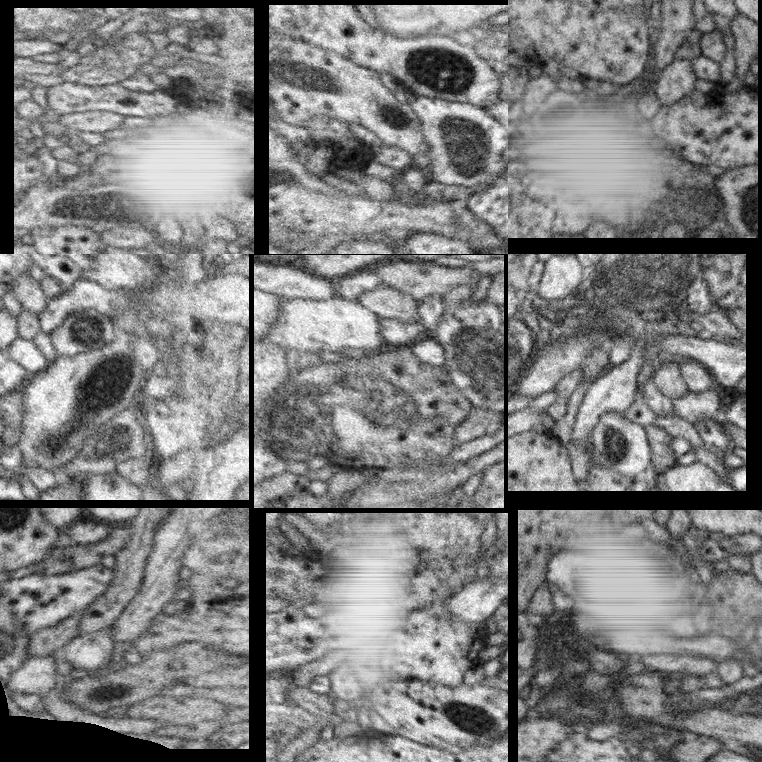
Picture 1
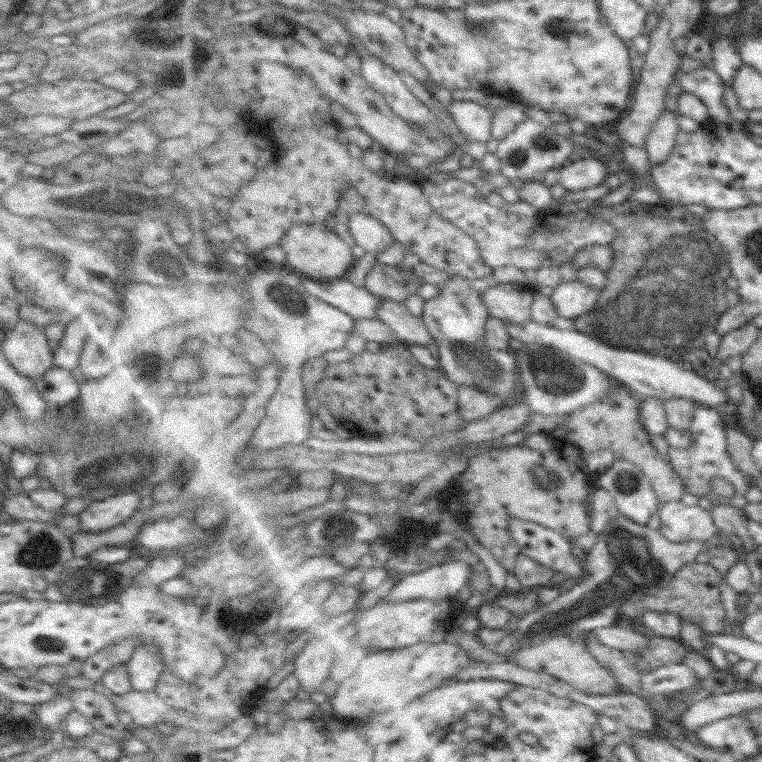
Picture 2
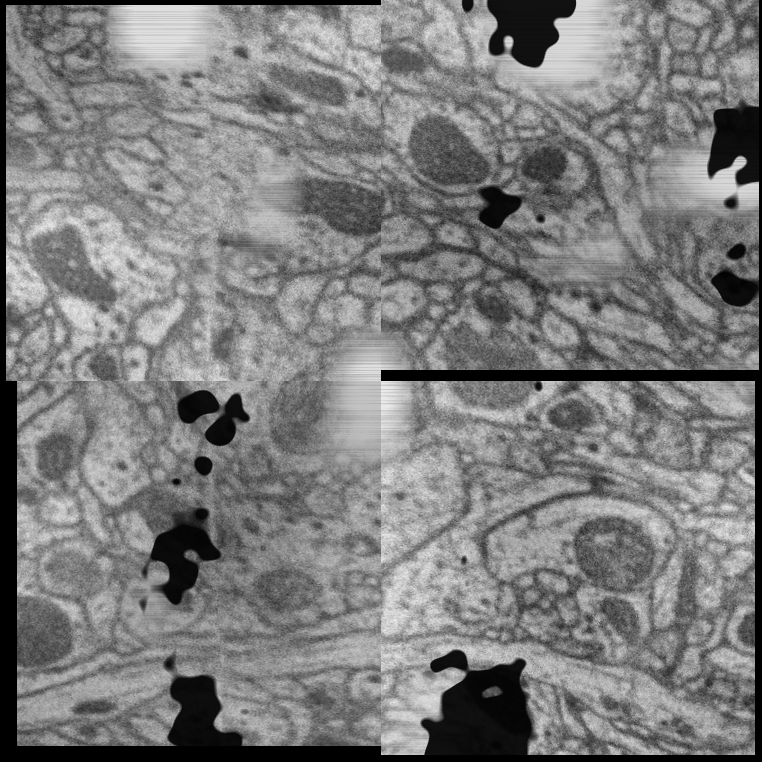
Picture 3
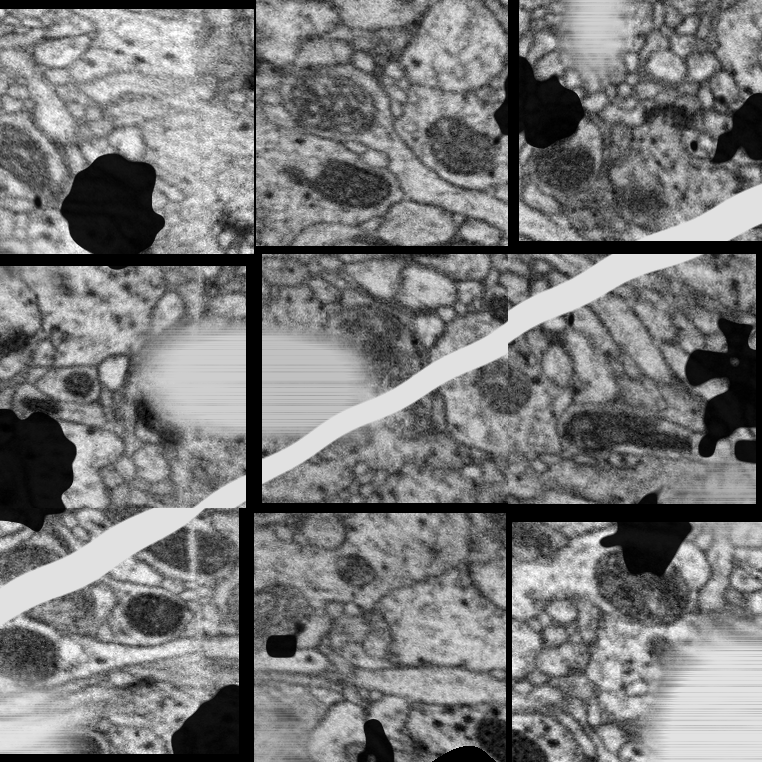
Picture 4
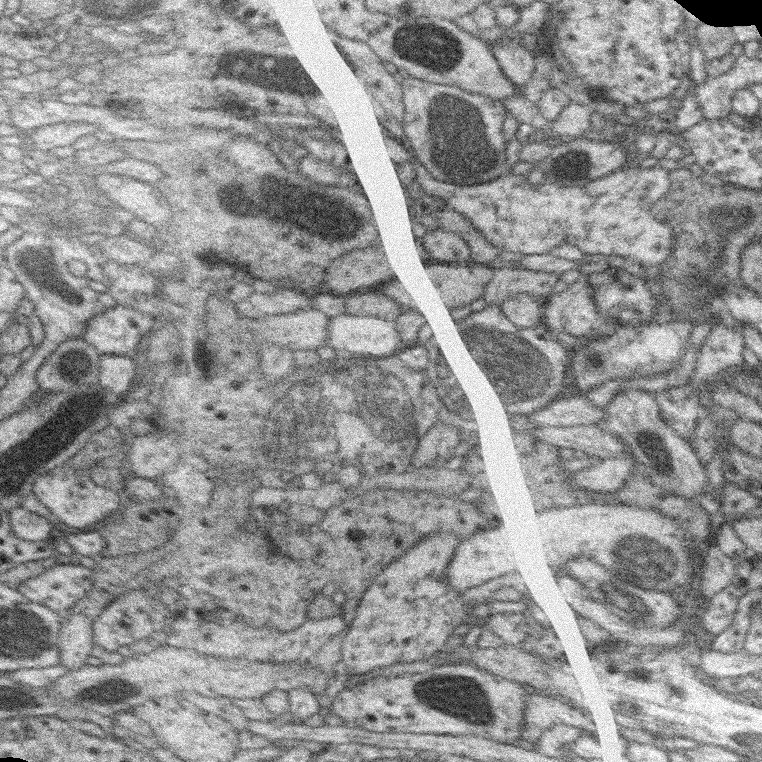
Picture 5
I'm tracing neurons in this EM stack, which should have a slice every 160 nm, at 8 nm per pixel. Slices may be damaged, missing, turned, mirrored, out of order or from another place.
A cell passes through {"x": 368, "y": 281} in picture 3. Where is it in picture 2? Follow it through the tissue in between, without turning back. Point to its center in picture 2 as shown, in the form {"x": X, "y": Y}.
{"x": 411, "y": 329}

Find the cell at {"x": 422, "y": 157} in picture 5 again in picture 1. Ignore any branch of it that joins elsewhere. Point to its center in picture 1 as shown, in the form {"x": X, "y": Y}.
{"x": 468, "y": 147}

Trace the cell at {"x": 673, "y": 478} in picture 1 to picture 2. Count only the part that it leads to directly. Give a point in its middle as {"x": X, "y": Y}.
{"x": 679, "y": 523}

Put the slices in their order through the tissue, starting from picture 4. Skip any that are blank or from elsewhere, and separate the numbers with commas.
4, 3, 5, 1, 2

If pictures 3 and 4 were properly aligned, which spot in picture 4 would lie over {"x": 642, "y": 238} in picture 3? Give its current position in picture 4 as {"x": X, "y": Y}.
{"x": 647, "y": 199}

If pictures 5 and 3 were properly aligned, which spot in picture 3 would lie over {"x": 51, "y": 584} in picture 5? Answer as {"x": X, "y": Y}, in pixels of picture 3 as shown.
{"x": 80, "y": 574}

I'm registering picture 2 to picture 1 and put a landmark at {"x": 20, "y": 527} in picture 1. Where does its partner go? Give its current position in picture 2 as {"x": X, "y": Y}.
{"x": 50, "y": 559}

